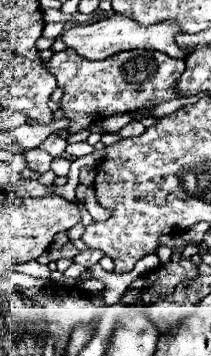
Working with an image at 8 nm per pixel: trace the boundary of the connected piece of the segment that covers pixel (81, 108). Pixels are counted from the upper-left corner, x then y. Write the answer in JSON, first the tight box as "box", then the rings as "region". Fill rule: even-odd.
{"box":[50,48,184,132],"region":[[[68,48],[52,56],[50,72],[56,76],[58,86],[64,88],[60,108],[64,110],[64,116],[72,120],[68,132],[80,132],[88,124],[98,122],[106,116],[140,110],[146,102],[156,106],[177,98],[172,84],[182,76],[184,60],[154,50],[128,50],[100,62],[88,62]]]}

